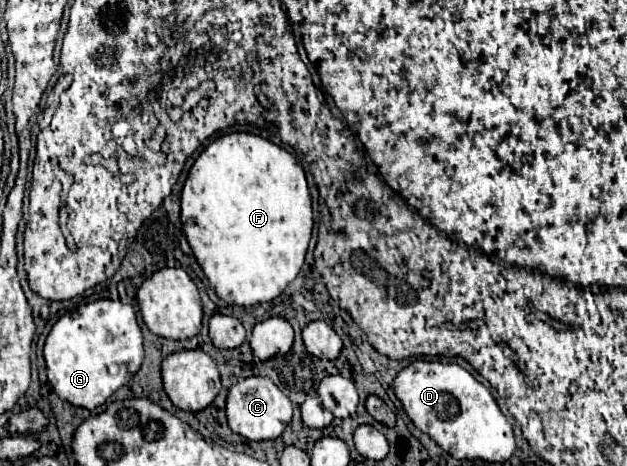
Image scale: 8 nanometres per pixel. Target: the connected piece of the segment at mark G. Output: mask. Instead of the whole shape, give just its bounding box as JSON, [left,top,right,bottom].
[43,300,143,410]

